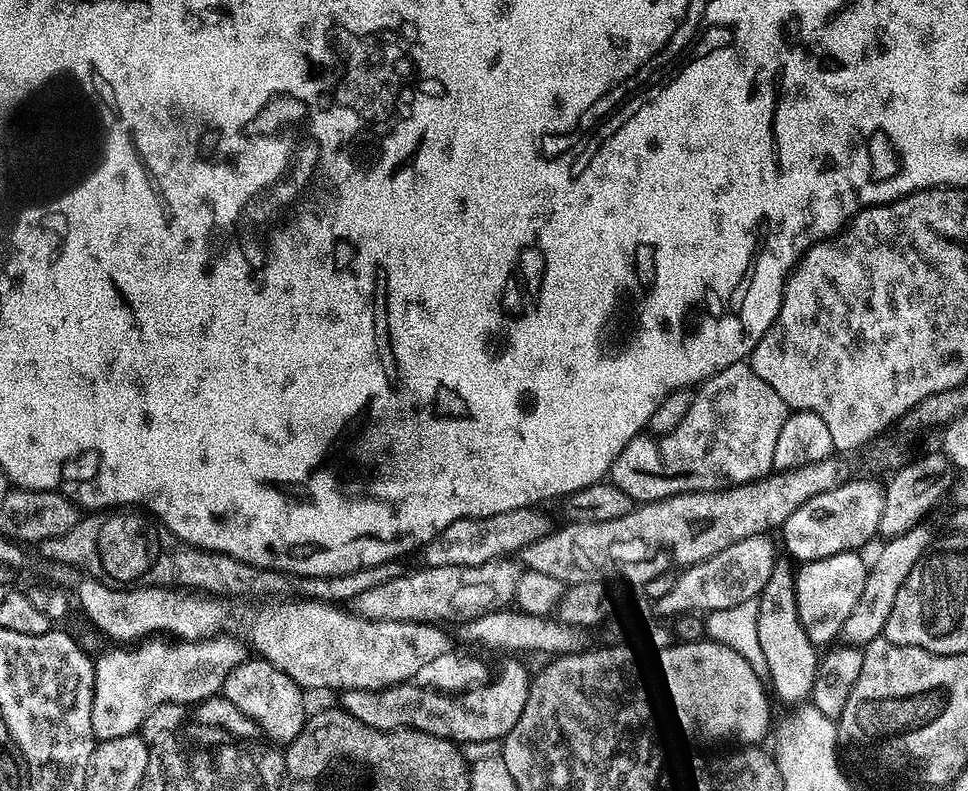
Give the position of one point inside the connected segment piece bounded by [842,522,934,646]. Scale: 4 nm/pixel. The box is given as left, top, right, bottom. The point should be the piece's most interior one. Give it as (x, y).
(899, 554)

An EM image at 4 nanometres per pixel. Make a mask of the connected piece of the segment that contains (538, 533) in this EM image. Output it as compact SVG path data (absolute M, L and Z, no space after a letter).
M533 506L510 510L502 514L490 514L486 518L462 518L458 522L450 522L450 526L446 526L446 530L442 530L437 536L430 538L430 542L426 542L423 548L419 549L419 563L426 568L433 568L434 566L482 566L491 560L505 559L509 554L519 554L523 548L538 542L553 531L554 523L552 524L551 518L540 511L544 510Z

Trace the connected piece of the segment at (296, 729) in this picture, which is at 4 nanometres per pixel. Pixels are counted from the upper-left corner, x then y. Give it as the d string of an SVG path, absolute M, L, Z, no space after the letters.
M245 658L230 674L226 674L226 682L222 695L234 702L242 714L254 718L261 733L269 736L271 743L276 746L287 746L302 730L306 713L303 710L303 694L300 685L296 684L288 674L282 674L278 666L268 660Z

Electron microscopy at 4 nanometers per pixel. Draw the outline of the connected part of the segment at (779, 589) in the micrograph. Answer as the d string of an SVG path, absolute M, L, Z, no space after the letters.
M783 566L776 568L769 584L764 588L761 601L761 638L762 646L768 650L766 664L769 664L772 678L776 682L775 695L780 695L788 702L804 700L807 696L809 699L820 678L822 656L818 645L802 626L797 596L797 573Z

